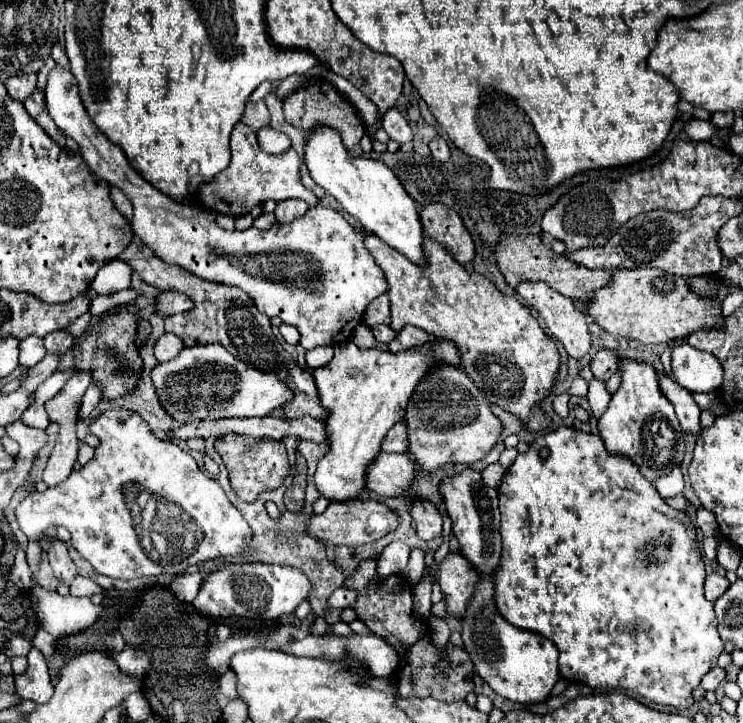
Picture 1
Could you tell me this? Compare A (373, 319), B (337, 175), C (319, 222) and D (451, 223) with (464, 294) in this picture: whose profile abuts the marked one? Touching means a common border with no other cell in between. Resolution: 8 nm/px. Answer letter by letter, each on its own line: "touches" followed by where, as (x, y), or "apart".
A: touches (389, 308)
B: touches (398, 250)
C: touches (375, 261)
D: touches (447, 251)

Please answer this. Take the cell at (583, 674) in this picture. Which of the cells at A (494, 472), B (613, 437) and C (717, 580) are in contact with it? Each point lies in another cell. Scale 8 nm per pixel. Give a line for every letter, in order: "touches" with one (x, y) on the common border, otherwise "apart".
A: touches (501, 480)
B: touches (627, 458)
C: touches (703, 591)

